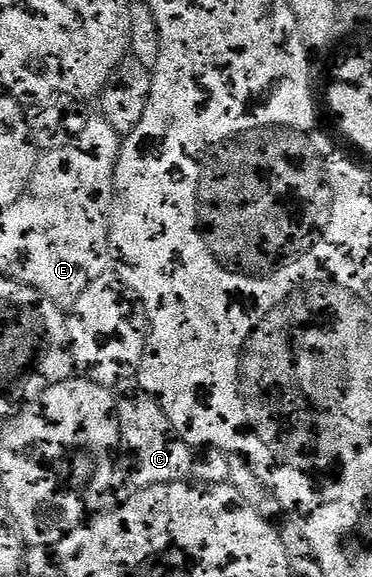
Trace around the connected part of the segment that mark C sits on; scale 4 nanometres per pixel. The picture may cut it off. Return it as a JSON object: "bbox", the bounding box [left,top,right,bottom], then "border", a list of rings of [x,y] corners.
{"bbox":[115,386,195,489],"border":[[[132,386],[118,393],[115,416],[119,419],[119,443],[131,459],[131,480],[136,489],[161,486],[191,476],[195,461],[191,445],[176,434],[169,418],[165,418],[165,410],[161,410],[159,403],[144,388]]]}

